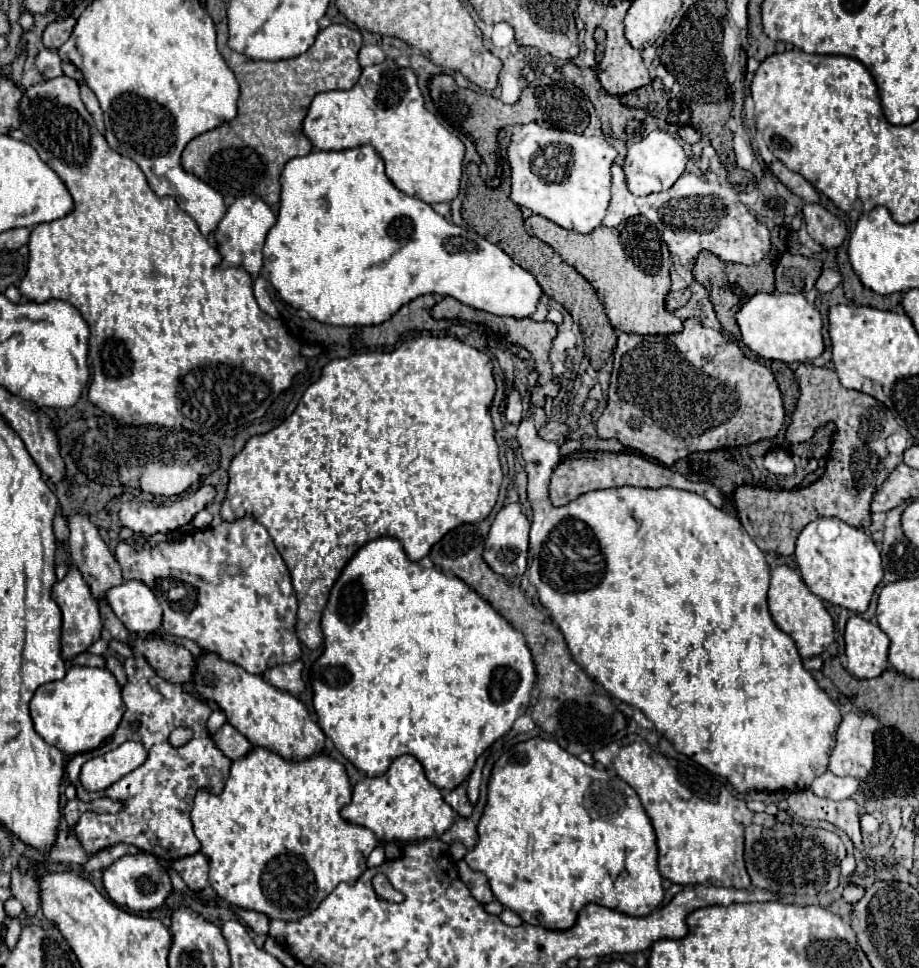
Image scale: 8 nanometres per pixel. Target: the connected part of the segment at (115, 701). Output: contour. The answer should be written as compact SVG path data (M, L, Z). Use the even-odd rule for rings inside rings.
M71 666L63 680L43 684L31 700L31 718L37 734L69 756L89 752L113 736L123 714L121 688L107 668Z

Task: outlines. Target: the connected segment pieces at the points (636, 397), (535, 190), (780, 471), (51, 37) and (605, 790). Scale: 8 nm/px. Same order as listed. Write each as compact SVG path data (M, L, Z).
M685 320L683 332L671 336L619 334L613 356L615 364L609 400L605 412L597 420L597 434L599 438L617 438L625 448L655 458L665 466L673 466L679 458L693 452L743 446L773 438L783 426L783 400L771 370L749 360L735 342L713 328L701 326L697 320Z
M525 124L517 128L507 148L511 164L511 200L517 206L545 216L561 228L591 234L603 224L607 206L611 202L611 166L617 160L617 150L603 136L583 136L555 128L543 128L539 124Z
M771 450L767 456L765 456L765 468L771 472L771 474L777 474L777 476L789 476L795 472L795 464L789 456L787 450Z
M67 18L63 22L53 22L45 28L43 32L43 40L45 40L45 46L59 46L63 44L69 36L71 36L71 30L75 26L75 20L73 18Z
M531 738L527 742L515 744L511 750L507 750L493 766L491 778L489 778L489 794L487 794L487 806L483 810L483 816L477 826L479 832L479 842L477 846L465 854L465 862L473 868L479 870L487 876L489 886L495 894L495 898L509 910L521 916L525 924L541 926L545 930L569 930L575 926L579 912L587 904L599 904L611 910L619 910L629 916L647 916L651 914L661 902L663 902L663 878L657 870L657 842L655 842L655 832L651 826L649 816L645 814L639 796L635 790L623 782L617 774L607 772L607 770L597 770L595 766L587 766L579 758L571 756L567 750L563 750L557 742L553 740L543 740L543 738Z

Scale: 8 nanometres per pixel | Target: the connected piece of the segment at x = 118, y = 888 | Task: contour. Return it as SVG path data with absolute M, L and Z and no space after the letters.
M139 854L139 856L123 856L117 862L113 862L105 872L103 872L103 884L105 890L109 894L109 898L135 914L141 912L151 912L159 906L165 904L165 900L171 896L173 892L173 884L171 878L167 874L167 870L157 862L155 856L151 854Z

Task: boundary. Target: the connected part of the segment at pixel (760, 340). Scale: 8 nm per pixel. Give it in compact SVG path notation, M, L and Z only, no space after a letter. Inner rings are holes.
M755 294L737 312L743 342L761 358L781 360L785 364L813 360L823 354L823 316L805 300L803 294Z

